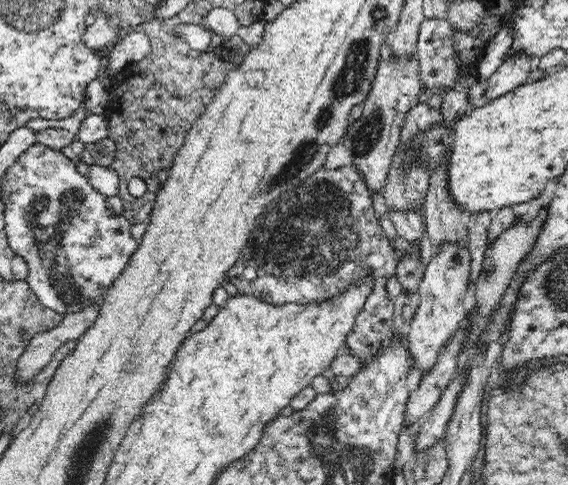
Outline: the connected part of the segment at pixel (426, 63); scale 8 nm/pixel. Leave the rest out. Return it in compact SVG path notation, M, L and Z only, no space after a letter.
M425 19L419 26L419 36L417 42L418 77L424 83L424 90L430 88L442 88L443 94L458 88L456 80L458 78L458 63L455 55L457 48L454 47L454 30L448 20Z

